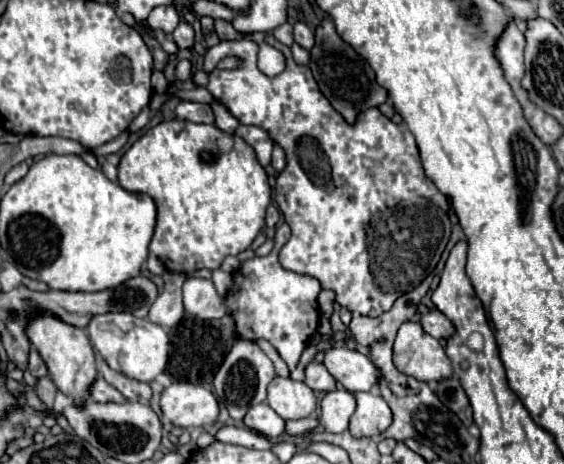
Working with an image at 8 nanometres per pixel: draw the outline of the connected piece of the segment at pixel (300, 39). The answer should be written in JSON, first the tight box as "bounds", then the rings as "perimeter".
{"bounds":[295,23,315,51],"perimeter":[[[295,23],[295,41],[297,41],[303,49],[311,51],[311,47],[313,47],[313,43],[315,43],[315,35],[313,35],[313,31],[311,31],[305,23]]]}

